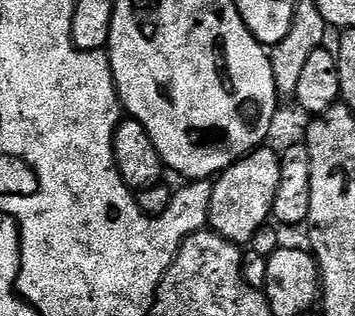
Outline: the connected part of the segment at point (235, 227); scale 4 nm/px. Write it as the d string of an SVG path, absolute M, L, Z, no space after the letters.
M270 146L256 148L231 168L225 168L213 181L209 227L225 240L239 246L249 245L256 233L267 227L271 219L276 192L280 190L281 170L282 157L277 151L274 153Z

